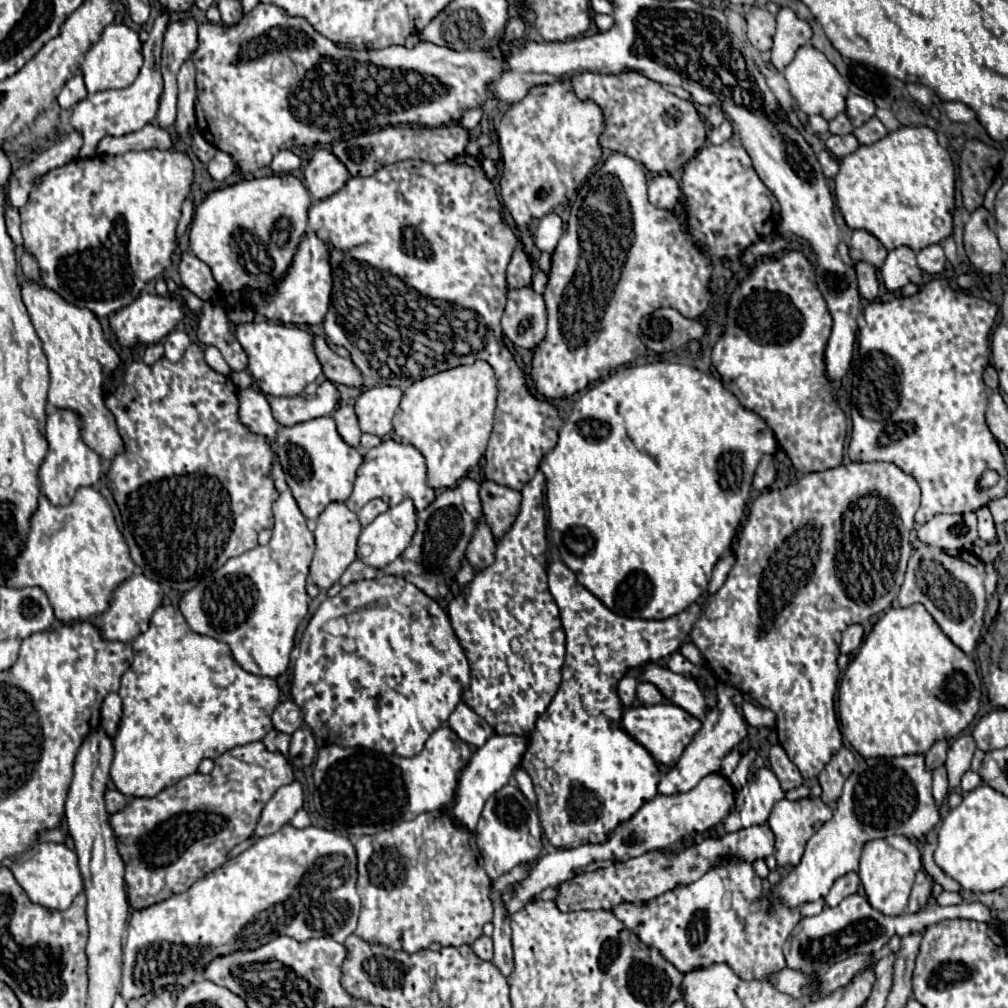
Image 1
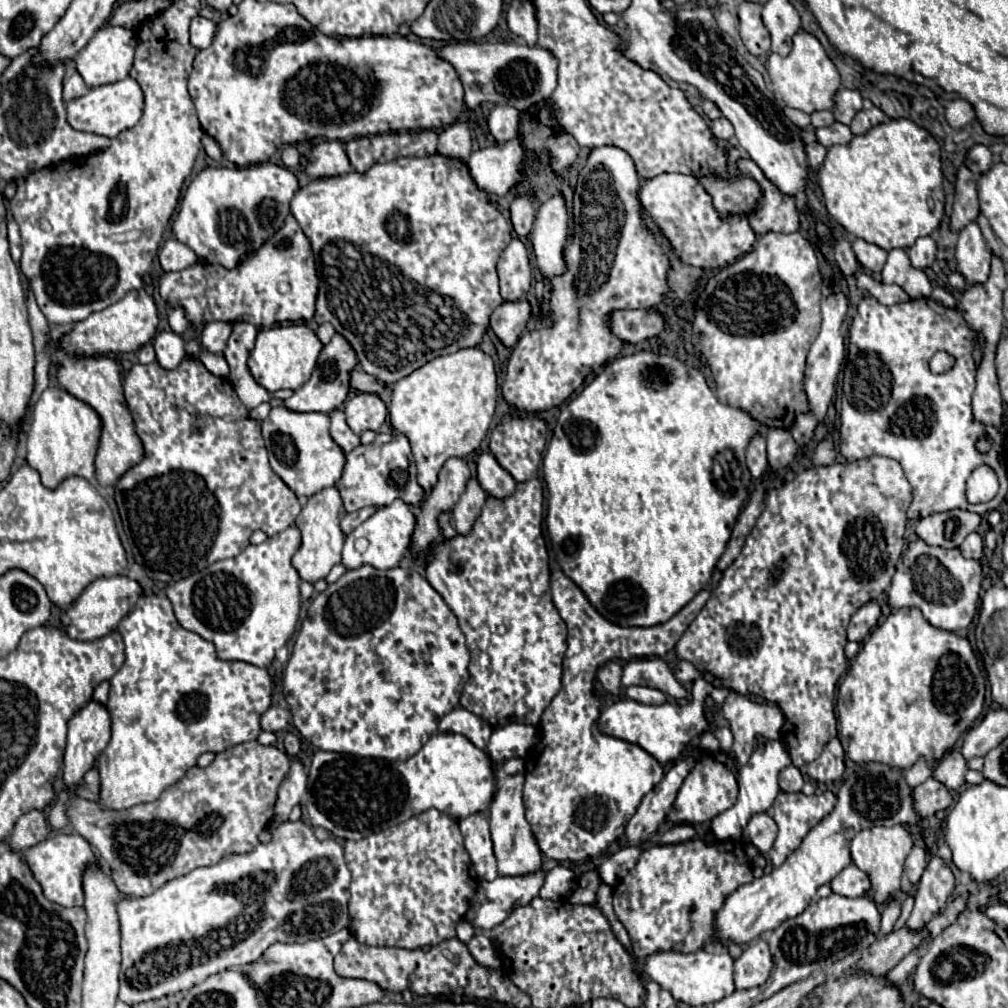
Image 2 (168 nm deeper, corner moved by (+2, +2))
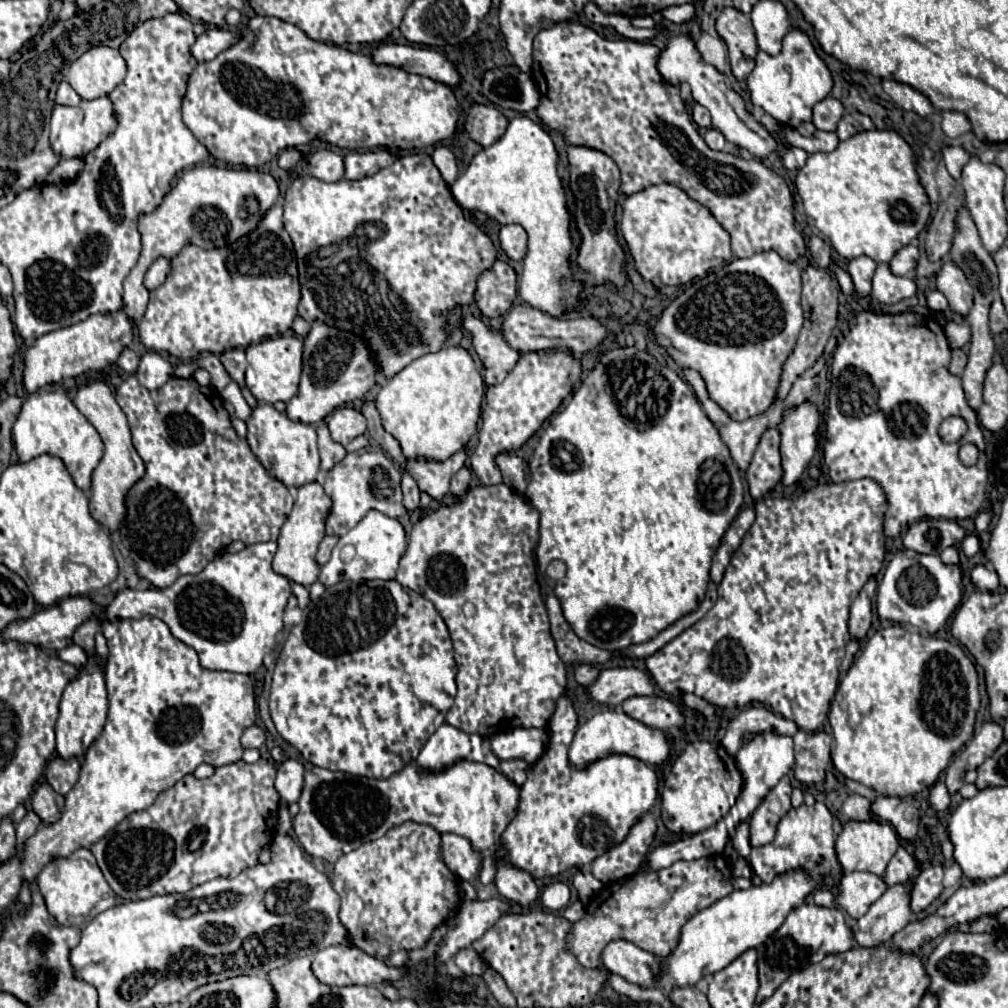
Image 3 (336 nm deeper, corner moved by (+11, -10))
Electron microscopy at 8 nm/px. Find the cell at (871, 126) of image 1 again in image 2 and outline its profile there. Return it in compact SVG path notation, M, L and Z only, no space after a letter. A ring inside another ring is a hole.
M873 108L873 110L861 110L853 122L851 122L851 132L855 136L861 136L861 134L867 134L875 124L879 122L879 108Z

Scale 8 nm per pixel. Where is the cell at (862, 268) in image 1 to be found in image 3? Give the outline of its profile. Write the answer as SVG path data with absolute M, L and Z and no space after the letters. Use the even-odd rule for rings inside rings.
M812 234L808 238L808 250L810 250L812 264L816 264L820 268L828 268L828 264L832 262L832 248L824 238Z

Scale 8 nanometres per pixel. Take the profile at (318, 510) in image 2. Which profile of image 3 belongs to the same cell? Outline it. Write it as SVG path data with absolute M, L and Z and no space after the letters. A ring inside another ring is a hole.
M308 482L296 490L296 500L292 506L292 512L288 514L286 522L280 528L278 534L278 552L272 560L272 568L286 576L288 580L294 580L306 588L310 588L312 582L316 582L316 574L320 574L320 566L316 566L316 550L320 540L324 538L324 522L330 512L332 500L326 496L324 488L318 482Z

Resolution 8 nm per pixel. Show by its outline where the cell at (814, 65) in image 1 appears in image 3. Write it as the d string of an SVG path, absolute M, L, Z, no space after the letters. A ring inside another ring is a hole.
M790 30L784 36L778 56L770 56L762 50L756 54L756 66L746 80L750 100L762 106L766 114L776 118L782 126L796 128L800 122L812 120L812 106L824 100L832 90L832 74L826 62L816 54L810 38L802 30Z

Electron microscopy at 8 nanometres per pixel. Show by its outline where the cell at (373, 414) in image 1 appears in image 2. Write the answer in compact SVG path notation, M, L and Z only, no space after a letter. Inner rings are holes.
M361 392L345 402L347 424L355 434L361 434L365 430L379 432L379 428L387 420L387 414L387 404L379 394Z

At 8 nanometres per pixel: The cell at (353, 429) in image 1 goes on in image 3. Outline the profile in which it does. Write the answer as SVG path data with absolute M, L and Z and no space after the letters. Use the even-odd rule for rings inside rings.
M320 424L316 428L318 432L318 452L320 452L320 470L328 472L336 462L340 462L340 458L344 458L346 448L340 446L338 442L332 442L330 434L328 434L328 426Z

